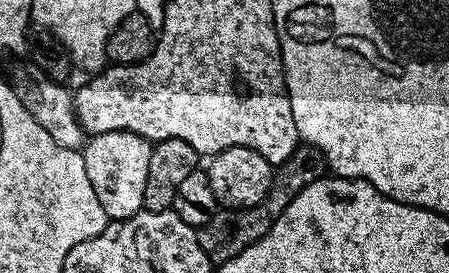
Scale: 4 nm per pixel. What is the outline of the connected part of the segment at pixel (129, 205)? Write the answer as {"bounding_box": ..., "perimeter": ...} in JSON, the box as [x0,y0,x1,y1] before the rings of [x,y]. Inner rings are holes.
{"bounding_box":[81,130,152,221],"perimeter":[[[106,130],[94,134],[84,144],[81,154],[85,171],[89,171],[89,183],[97,191],[97,203],[105,207],[105,215],[111,221],[124,221],[143,209],[145,175],[149,175],[149,155],[152,142],[129,130]]]}

